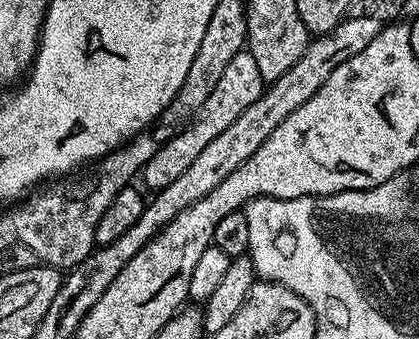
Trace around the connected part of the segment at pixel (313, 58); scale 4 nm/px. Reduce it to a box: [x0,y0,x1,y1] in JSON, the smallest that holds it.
[75,17,381,315]

